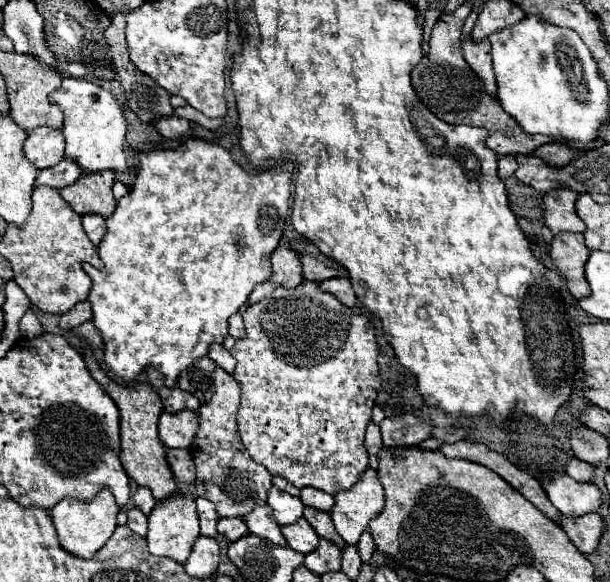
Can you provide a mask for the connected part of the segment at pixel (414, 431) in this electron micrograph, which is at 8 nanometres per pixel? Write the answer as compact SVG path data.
M402 413L398 417L386 417L380 423L384 447L410 447L420 445L430 437L432 425L416 417L414 413Z

